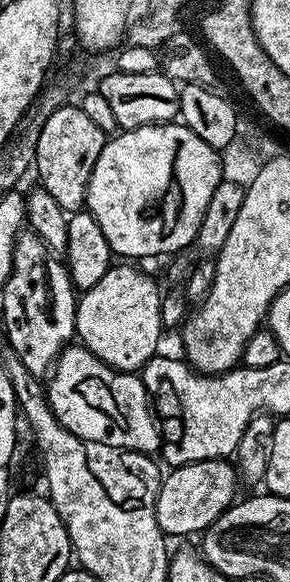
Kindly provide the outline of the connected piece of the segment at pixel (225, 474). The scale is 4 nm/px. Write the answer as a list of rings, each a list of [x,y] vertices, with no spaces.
[[[217,459],[198,460],[196,463],[178,465],[170,472],[172,473],[168,477],[166,475],[160,483],[158,502],[155,507],[158,526],[168,537],[187,536],[195,532],[197,534],[206,531],[207,527],[234,503],[233,492],[235,484],[237,485],[237,476],[234,467],[226,461]]]

